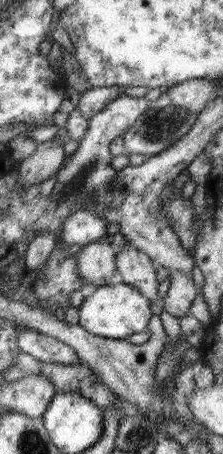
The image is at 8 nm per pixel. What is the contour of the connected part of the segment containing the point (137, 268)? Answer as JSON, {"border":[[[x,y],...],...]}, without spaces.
{"border":[[[132,244],[125,246],[116,258],[115,268],[122,276],[122,282],[133,286],[144,294],[151,305],[162,299],[158,296],[158,276],[156,275],[157,265],[144,252],[137,250]]]}

